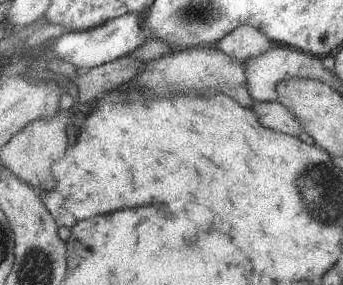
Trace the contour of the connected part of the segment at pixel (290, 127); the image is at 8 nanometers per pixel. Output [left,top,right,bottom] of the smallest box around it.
[252,101,302,137]

